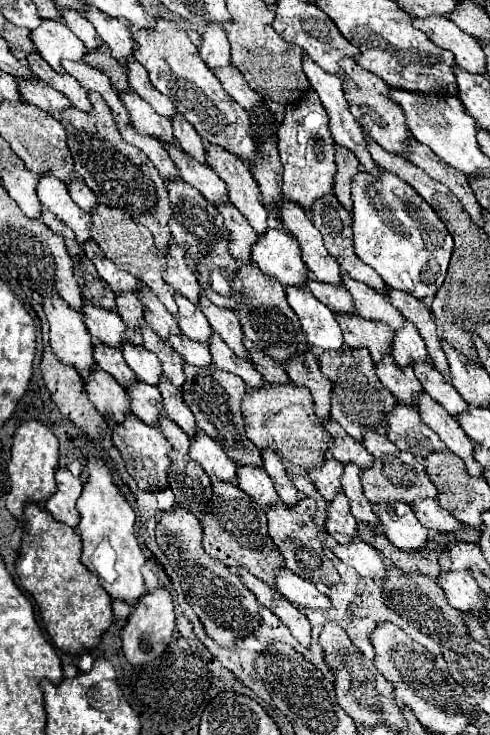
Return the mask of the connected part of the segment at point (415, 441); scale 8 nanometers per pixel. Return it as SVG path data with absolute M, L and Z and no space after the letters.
M396 403L396 409L388 413L388 433L386 435L400 451L410 451L420 461L428 453L446 449L440 437L422 423L418 411L404 403Z

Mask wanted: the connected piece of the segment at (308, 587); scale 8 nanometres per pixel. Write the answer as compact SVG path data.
M280 567L276 577L274 577L274 585L278 589L278 593L282 593L290 603L298 605L298 607L310 607L310 609L328 609L330 607L330 599L326 595L322 595L310 581L298 577L296 573L288 571L286 567Z

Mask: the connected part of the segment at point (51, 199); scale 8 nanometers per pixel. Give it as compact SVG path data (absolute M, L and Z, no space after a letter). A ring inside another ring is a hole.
M44 173L38 177L36 193L44 209L52 211L58 219L62 219L74 233L78 243L86 243L90 239L90 215L84 213L72 199L66 185L54 177L52 173Z

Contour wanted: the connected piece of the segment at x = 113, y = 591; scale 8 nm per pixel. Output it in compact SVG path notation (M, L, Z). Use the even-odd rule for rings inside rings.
M88 459L90 479L84 483L82 495L78 499L80 525L78 535L82 537L82 563L100 579L100 587L112 599L136 605L136 601L146 593L142 565L146 557L134 535L134 511L120 489L114 485L112 475L102 459Z

